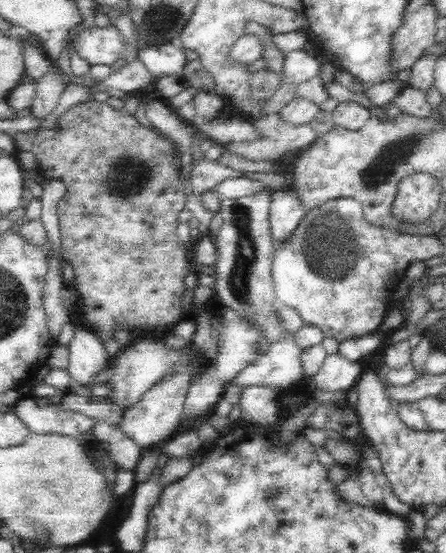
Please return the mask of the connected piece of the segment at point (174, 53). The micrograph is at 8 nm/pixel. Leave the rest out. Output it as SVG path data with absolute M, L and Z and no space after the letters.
M171 42L159 46L139 46L137 59L158 78L171 75L181 78L187 64L183 49Z

